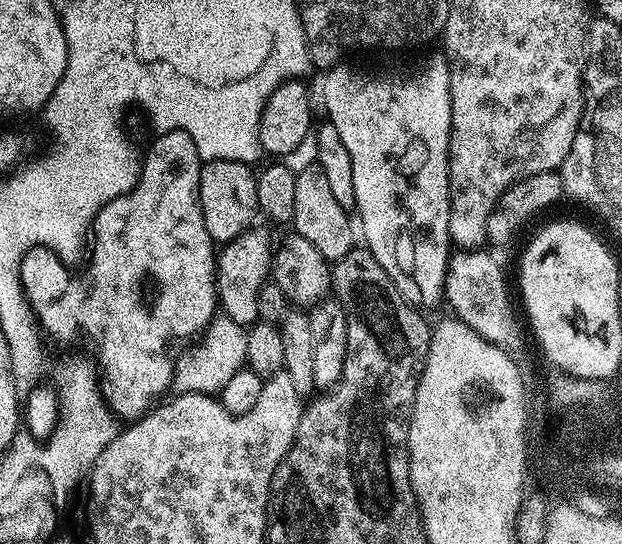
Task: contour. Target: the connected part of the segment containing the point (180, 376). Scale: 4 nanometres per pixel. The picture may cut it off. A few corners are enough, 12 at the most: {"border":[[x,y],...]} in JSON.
{"border":[[221,313],[173,363],[176,392],[222,392],[247,329]]}

